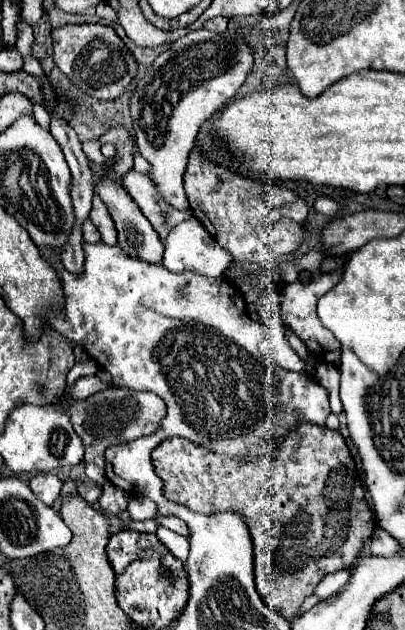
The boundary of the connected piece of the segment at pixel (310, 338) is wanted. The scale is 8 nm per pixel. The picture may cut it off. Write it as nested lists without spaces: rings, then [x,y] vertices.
[[[331,271],[331,273],[323,273],[317,279],[311,279],[307,283],[303,283],[301,279],[297,279],[295,283],[285,283],[281,287],[281,321],[283,325],[287,325],[301,341],[305,341],[309,353],[325,363],[331,365],[339,365],[341,359],[341,345],[335,339],[335,335],[323,327],[323,323],[317,317],[317,301],[321,295],[325,295],[333,285],[337,285],[337,281],[341,279],[341,271]]]

